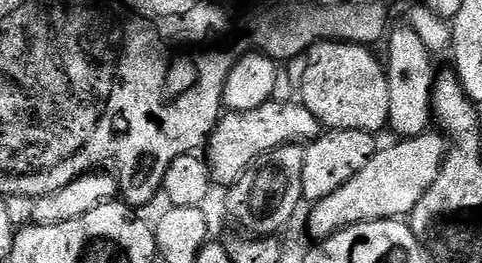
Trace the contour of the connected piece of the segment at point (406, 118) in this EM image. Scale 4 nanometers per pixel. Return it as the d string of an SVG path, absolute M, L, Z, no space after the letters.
M402 24L399 30L391 29L388 34L390 55L385 55L384 65L388 92L390 93L389 129L398 133L399 139L415 138L427 133L432 126L432 92L436 77L435 55L420 40L415 31Z

